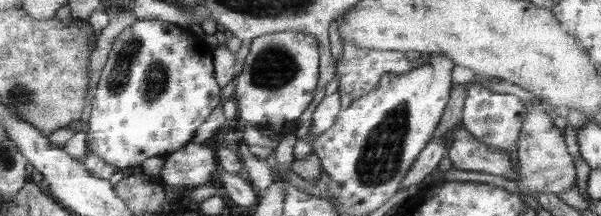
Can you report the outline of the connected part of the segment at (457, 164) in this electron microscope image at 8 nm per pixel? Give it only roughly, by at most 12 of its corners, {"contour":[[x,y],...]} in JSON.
{"contour":[[460,126],[446,155],[452,168],[516,183],[508,153],[479,143]]}

